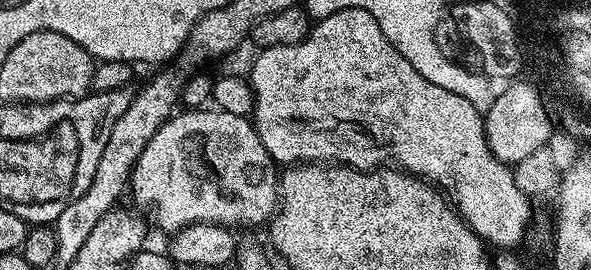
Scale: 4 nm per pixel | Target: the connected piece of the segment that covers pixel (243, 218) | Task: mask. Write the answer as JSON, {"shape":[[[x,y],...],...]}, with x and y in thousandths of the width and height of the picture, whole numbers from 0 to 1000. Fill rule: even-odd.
{"shape":[[[310,407],[301,422],[291,426],[288,444],[281,444],[266,481],[266,496],[259,496],[259,511],[252,511],[252,541],[245,541],[245,556],[239,556],[239,585],[232,585],[228,619],[222,626],[222,663],[218,670],[218,726],[228,737],[228,756],[250,804],[252,796],[262,811],[262,830],[272,856],[281,867],[294,867],[305,859],[316,830],[374,830],[379,844],[403,852],[403,844],[431,844],[437,830],[450,833],[459,804],[465,796],[472,744],[475,737],[475,681],[469,663],[467,611],[462,604],[459,574],[448,556],[448,541],[442,526],[442,511],[431,493],[430,456],[416,430],[403,430],[401,422],[387,422],[386,415],[372,415],[369,407]]]}

